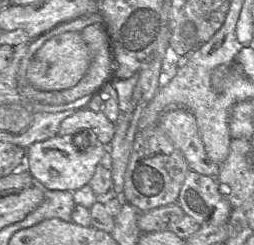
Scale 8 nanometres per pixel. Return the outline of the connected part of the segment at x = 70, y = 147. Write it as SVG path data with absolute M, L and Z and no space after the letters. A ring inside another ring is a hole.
M56 135L56 136L49 138L47 140L35 142L35 143L31 144L26 149L25 168L30 172L30 174L32 175L32 177L34 179L38 180L48 190L60 190L60 191L70 191L70 192L77 191L80 188L82 188L84 185L89 184L88 182L92 179L92 177L95 173L96 166L98 165L102 156L104 155L104 153L107 150L107 146L104 146L104 145L101 145L100 143L98 143L97 139L96 139L96 146L86 148L87 147L86 145L79 144L80 140L82 140L82 143L86 143L86 142L83 142L83 139L84 139L83 135L69 135L69 136Z

